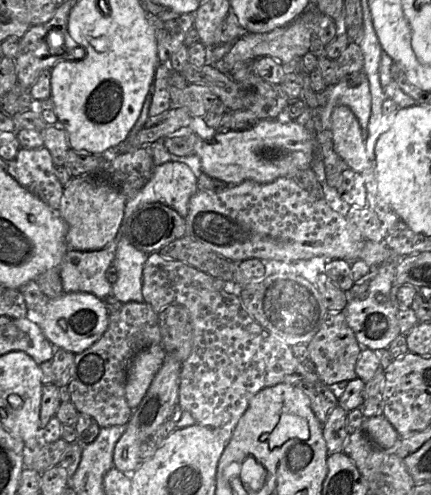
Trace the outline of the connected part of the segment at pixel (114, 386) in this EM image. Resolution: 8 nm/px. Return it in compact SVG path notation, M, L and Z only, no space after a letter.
M123 303L117 312L111 313L103 336L90 348L75 354L75 371L67 387L77 411L94 418L101 428L126 426L133 411L125 397L128 365L138 352L161 344L161 340L160 316L148 303Z

